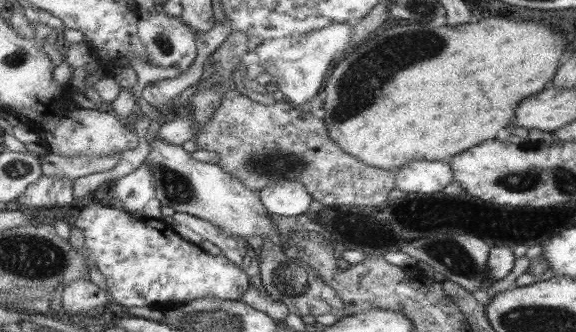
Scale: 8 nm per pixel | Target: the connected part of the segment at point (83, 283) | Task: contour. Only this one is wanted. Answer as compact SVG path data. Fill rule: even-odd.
M81 278L77 282L65 285L61 294L62 309L67 316L77 316L96 306L108 302L108 296L94 282L88 278Z

